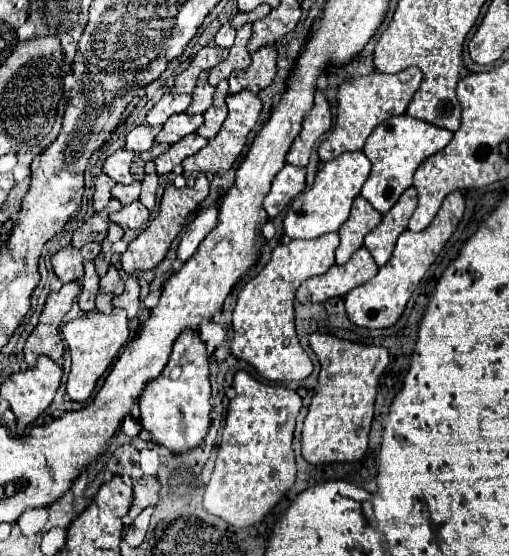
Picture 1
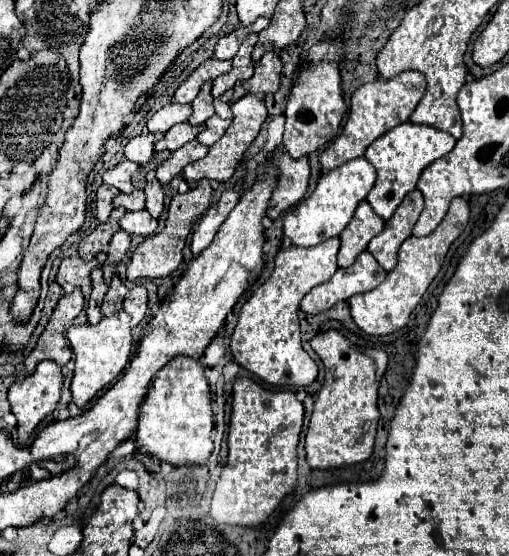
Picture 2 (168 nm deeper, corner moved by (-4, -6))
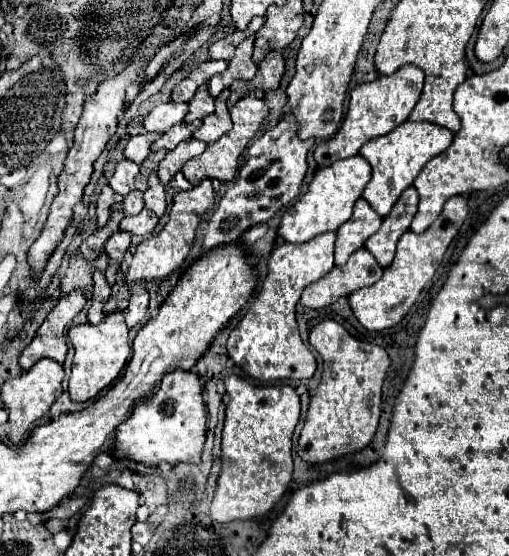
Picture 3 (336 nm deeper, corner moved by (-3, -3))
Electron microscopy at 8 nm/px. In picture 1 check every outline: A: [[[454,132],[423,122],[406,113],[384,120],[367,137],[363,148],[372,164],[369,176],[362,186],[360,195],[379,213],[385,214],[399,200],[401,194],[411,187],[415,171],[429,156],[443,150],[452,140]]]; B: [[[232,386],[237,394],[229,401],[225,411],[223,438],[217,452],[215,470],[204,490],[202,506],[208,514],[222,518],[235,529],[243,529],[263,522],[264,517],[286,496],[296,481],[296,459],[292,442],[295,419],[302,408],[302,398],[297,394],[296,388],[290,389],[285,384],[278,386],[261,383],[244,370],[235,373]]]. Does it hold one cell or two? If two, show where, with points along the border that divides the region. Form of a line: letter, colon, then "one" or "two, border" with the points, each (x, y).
A: one
B: one

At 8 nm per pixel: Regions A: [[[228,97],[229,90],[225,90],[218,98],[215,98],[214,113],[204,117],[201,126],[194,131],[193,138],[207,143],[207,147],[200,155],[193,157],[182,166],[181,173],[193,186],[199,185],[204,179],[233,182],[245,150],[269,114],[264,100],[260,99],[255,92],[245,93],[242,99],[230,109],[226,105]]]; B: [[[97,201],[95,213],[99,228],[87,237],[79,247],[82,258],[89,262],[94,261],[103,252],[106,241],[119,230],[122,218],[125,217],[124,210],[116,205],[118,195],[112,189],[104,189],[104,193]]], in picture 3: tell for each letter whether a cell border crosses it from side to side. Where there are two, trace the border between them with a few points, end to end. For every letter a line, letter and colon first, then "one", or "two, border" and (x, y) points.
A: two, border (229, 109), (232, 126), (216, 140), (207, 144)
B: two, border (117, 207), (110, 212), (105, 223), (99, 228)

